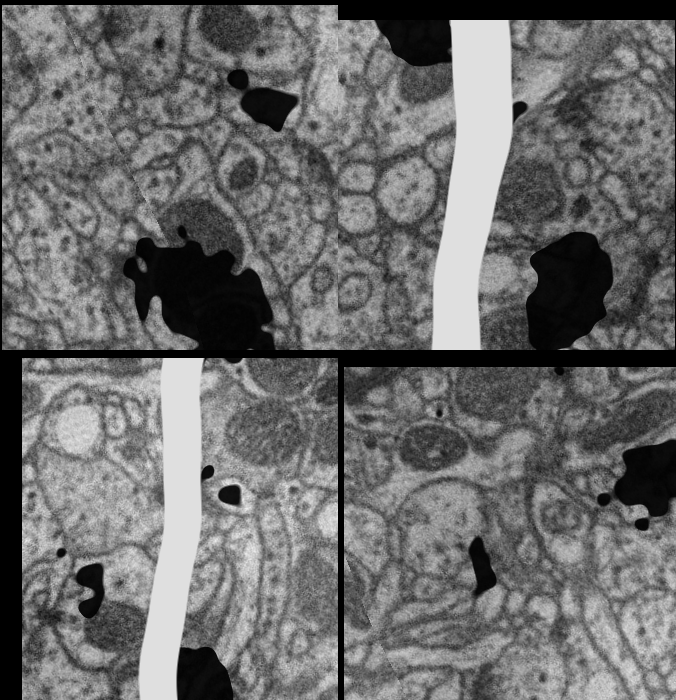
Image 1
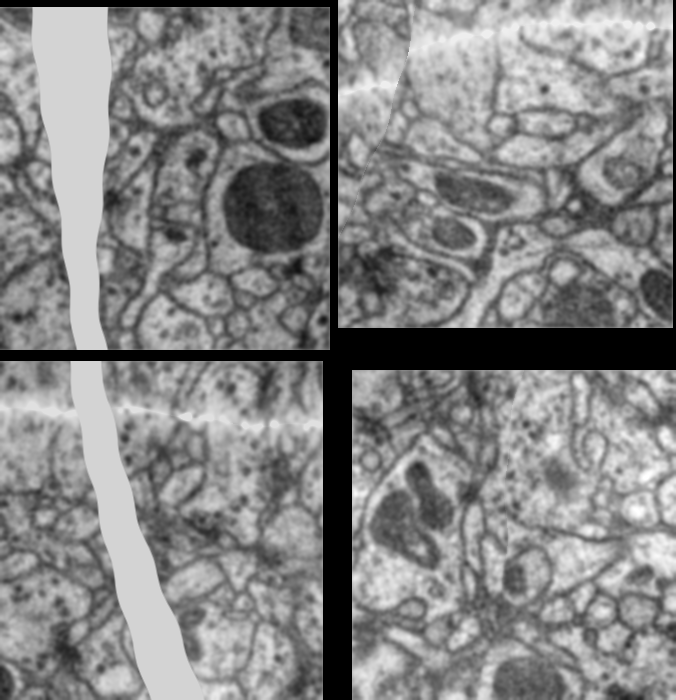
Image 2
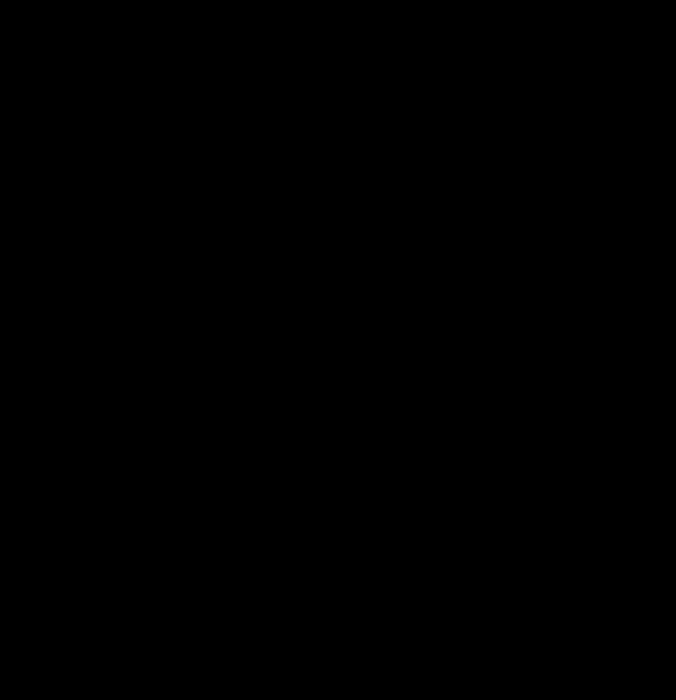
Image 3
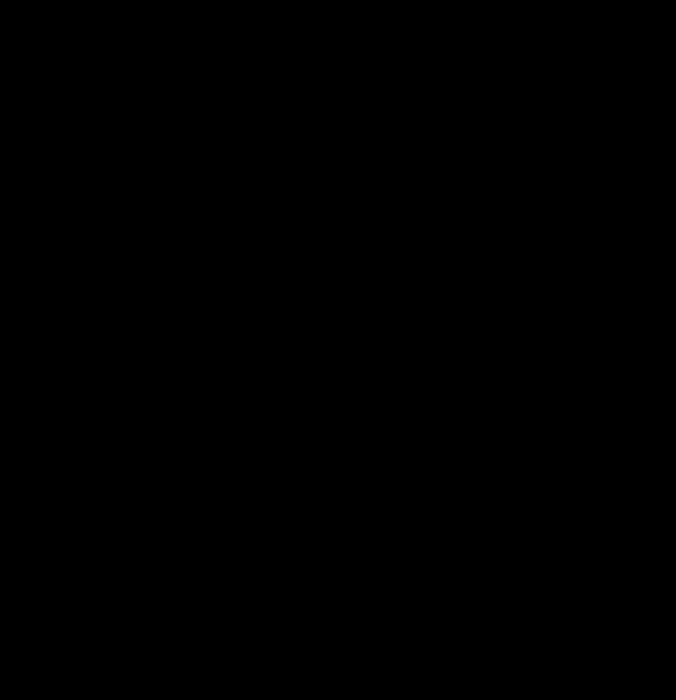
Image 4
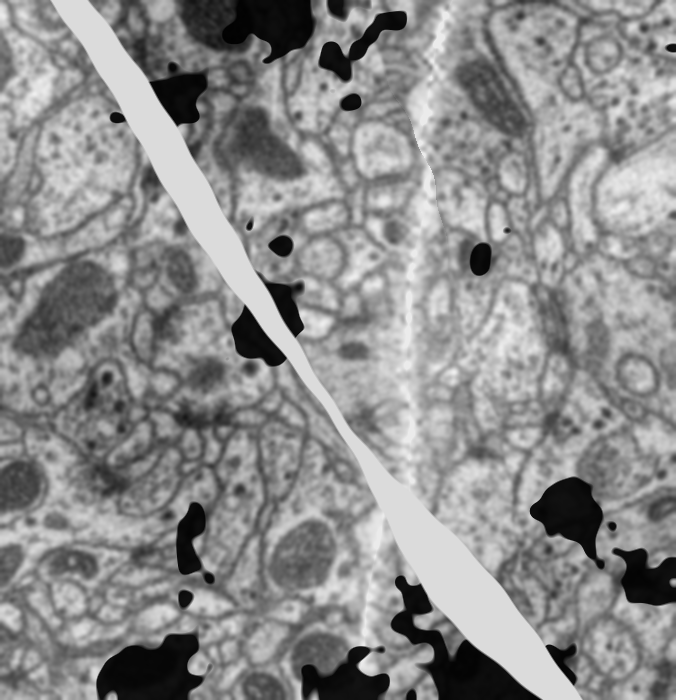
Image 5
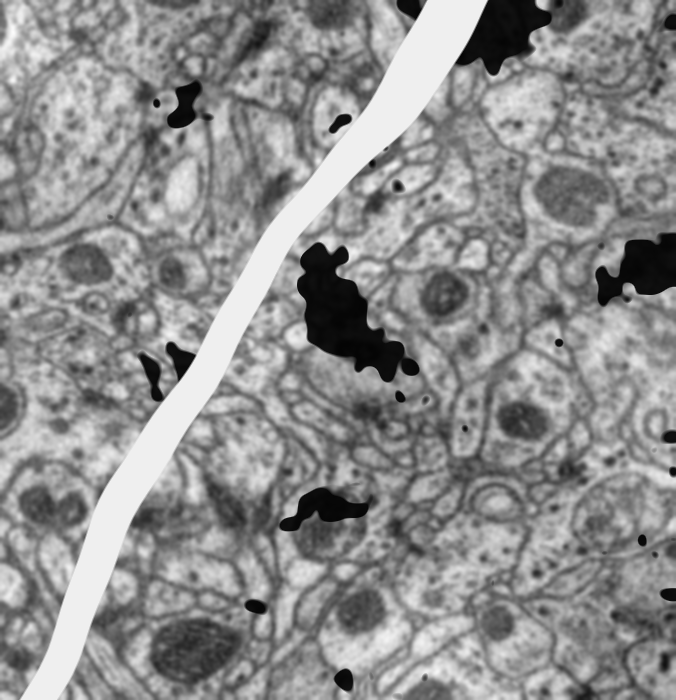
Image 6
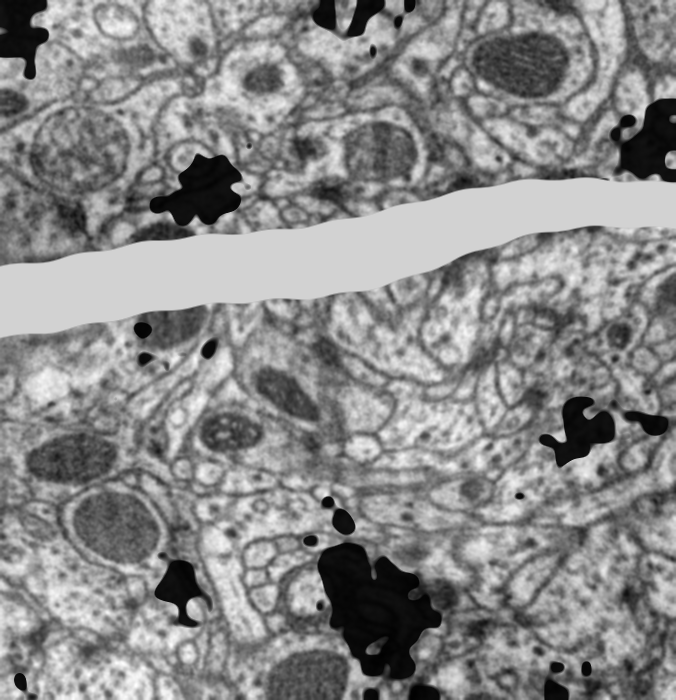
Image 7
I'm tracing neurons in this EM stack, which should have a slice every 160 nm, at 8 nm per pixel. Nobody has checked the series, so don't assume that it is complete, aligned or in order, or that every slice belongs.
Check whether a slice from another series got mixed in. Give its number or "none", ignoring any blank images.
none

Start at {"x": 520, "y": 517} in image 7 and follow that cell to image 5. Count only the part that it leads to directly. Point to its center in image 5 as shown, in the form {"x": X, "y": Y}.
{"x": 36, "y": 356}

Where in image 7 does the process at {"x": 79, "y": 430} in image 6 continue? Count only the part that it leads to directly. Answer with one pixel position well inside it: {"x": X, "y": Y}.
{"x": 601, "y": 275}

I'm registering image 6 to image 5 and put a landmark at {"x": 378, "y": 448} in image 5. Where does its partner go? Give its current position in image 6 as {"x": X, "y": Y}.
{"x": 384, "y": 440}

